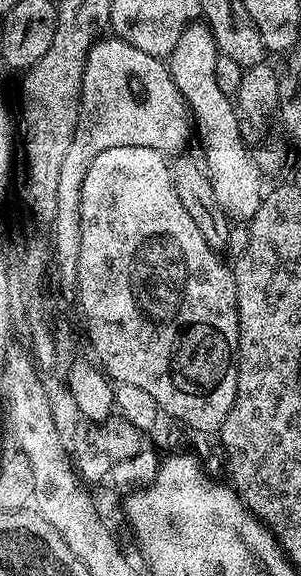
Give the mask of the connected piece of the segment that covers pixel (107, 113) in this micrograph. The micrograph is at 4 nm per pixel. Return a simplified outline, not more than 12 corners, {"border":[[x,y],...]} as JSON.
{"border":[[122,38],[89,50],[51,254],[79,284],[79,191],[107,148],[177,152],[191,115],[169,67]]}

